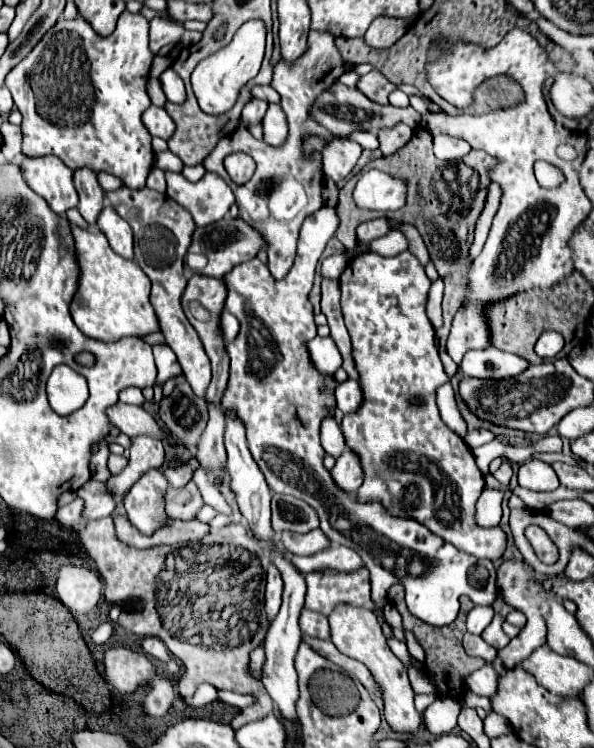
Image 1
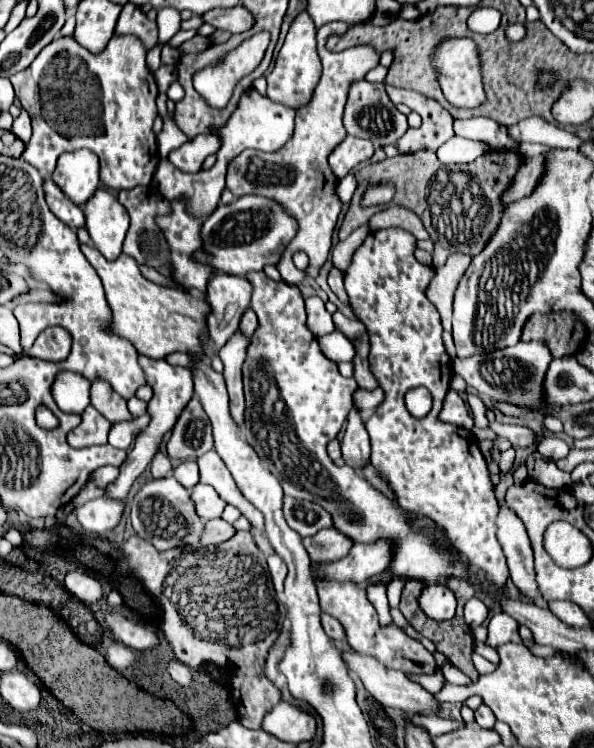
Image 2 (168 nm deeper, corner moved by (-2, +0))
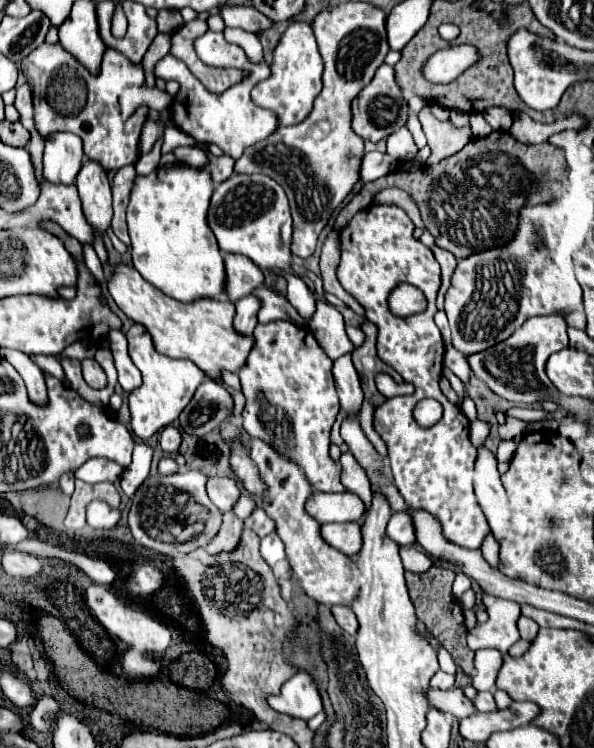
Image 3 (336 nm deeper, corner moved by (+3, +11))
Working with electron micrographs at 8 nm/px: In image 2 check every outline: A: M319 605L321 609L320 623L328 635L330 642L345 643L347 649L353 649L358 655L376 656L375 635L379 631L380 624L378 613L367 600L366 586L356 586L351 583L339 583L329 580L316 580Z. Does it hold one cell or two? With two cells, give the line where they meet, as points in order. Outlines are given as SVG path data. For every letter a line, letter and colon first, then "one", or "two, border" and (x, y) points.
A: two, border (321, 612), (330, 614), (342, 626), (345, 642)

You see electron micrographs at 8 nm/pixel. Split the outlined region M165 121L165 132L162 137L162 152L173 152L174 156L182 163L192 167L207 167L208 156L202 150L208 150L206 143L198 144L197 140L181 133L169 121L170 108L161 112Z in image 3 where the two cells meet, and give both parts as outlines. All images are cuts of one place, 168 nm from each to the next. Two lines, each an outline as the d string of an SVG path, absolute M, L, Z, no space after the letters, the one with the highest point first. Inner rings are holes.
M166 108L161 112L162 119L165 121L165 132L162 137L162 152L173 152L175 148L179 147L198 147L201 150L208 150L206 143L198 144L197 140L187 136L187 134L181 133L181 130L175 128L169 121L170 108Z
M179 147L173 151L174 156L182 163L192 167L207 167L208 156L198 147Z

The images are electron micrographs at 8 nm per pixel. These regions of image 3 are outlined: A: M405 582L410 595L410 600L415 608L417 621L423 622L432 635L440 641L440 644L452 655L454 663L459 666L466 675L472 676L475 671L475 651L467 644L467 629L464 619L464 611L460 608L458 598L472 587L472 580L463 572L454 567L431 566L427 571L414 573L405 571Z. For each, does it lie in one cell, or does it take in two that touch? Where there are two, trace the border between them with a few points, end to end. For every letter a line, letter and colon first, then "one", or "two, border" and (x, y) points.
A: two, border (457, 570), (452, 582), (452, 592), (456, 599)

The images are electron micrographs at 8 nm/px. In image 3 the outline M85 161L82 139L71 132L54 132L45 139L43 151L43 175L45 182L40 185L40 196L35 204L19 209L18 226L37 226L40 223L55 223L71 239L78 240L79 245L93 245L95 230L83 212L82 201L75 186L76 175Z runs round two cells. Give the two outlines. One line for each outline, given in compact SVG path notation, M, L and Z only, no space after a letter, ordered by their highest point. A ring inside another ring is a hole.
M54 132L45 139L43 151L43 175L52 184L75 184L76 175L85 161L82 139L71 132Z
M45 181L40 187L40 196L36 199L35 204L19 209L18 226L39 227L40 223L55 223L62 228L63 232L66 232L67 236L71 236L71 239L78 240L79 245L93 245L95 230L92 229L85 212L83 212L82 201L75 184L52 184Z

